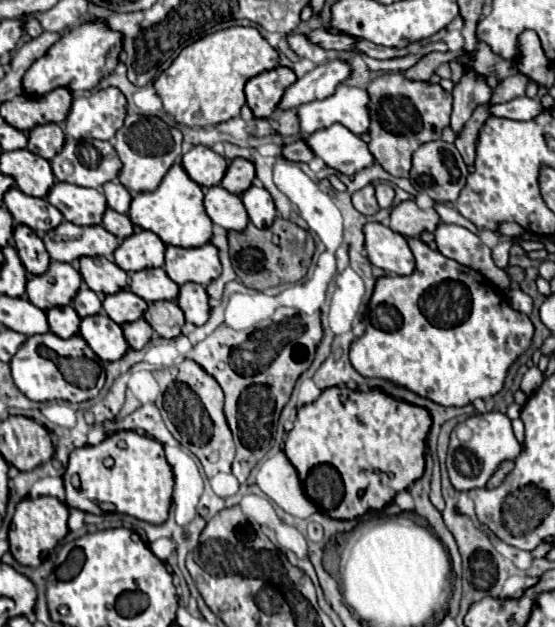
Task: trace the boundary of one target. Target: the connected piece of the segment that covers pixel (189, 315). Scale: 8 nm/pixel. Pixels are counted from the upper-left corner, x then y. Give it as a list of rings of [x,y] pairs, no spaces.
[[[194,282],[182,284],[176,302],[186,316],[186,322],[202,326],[208,320],[210,306],[208,306],[208,294],[206,294],[204,286],[194,284]]]

